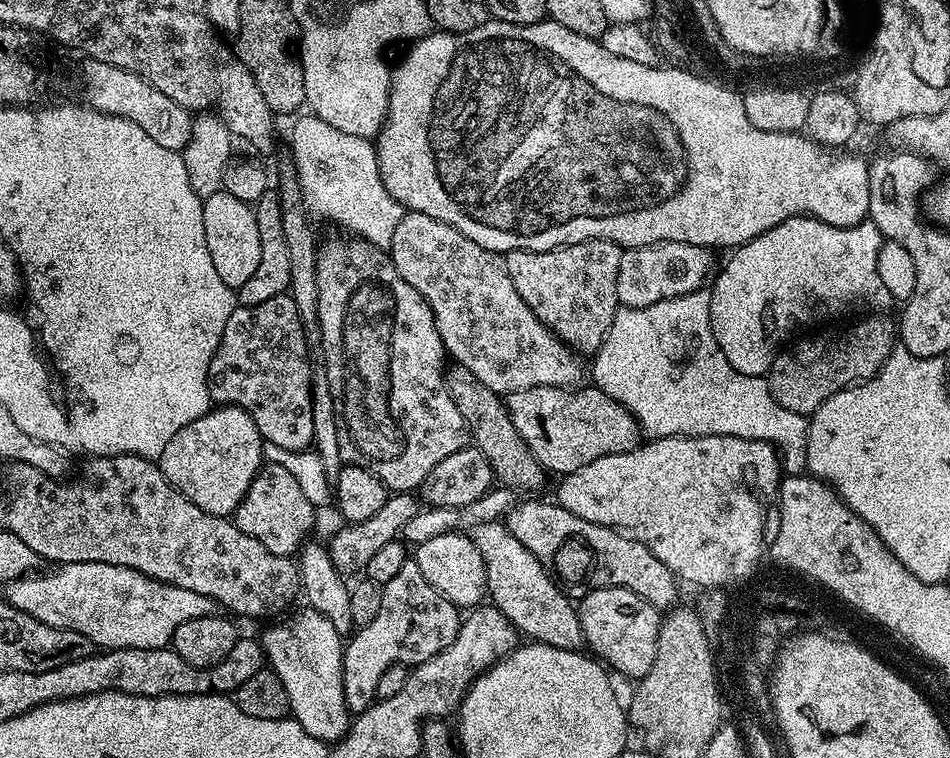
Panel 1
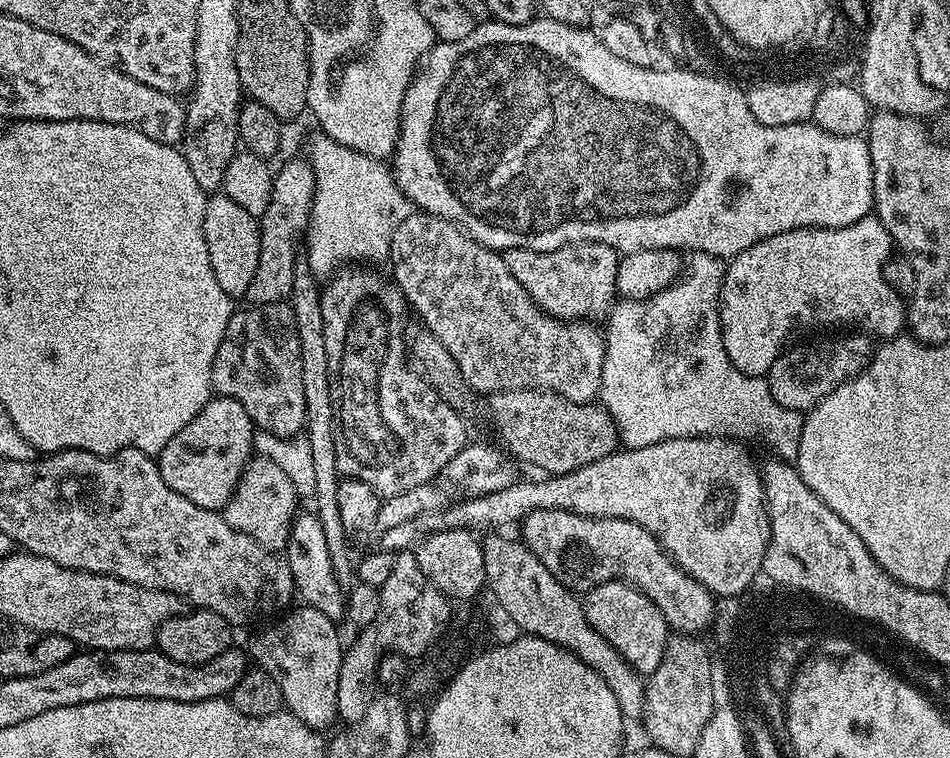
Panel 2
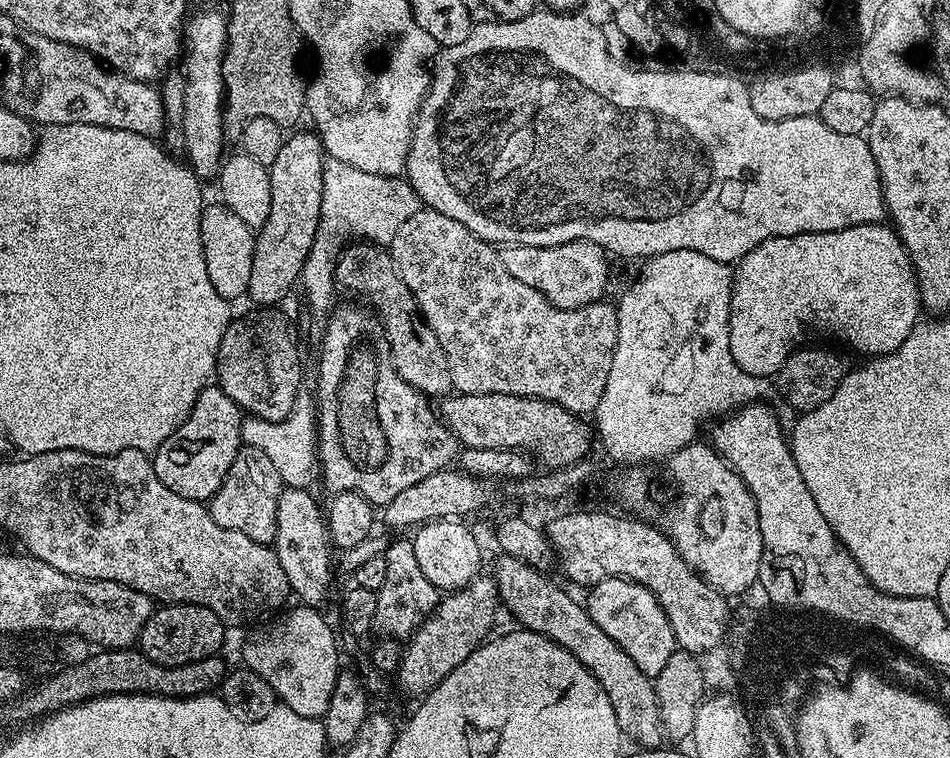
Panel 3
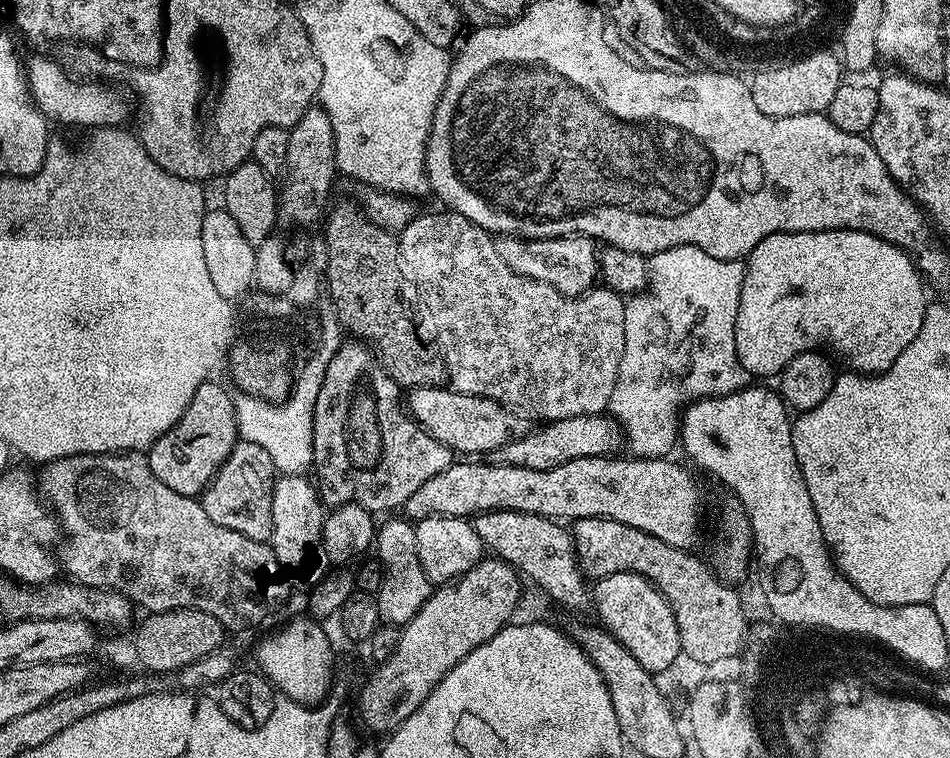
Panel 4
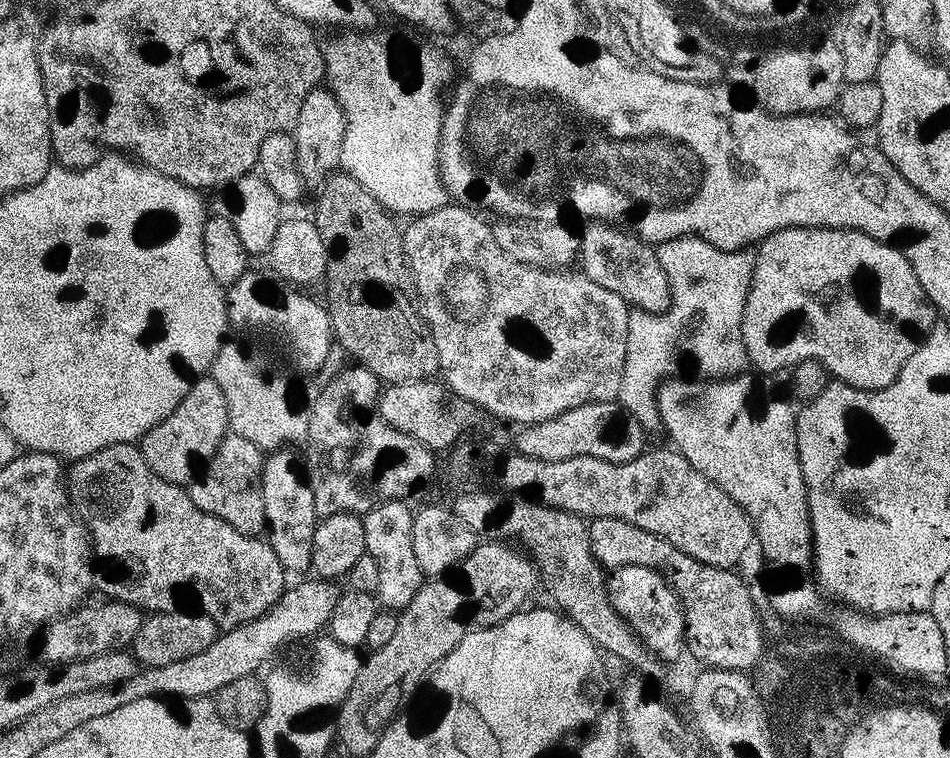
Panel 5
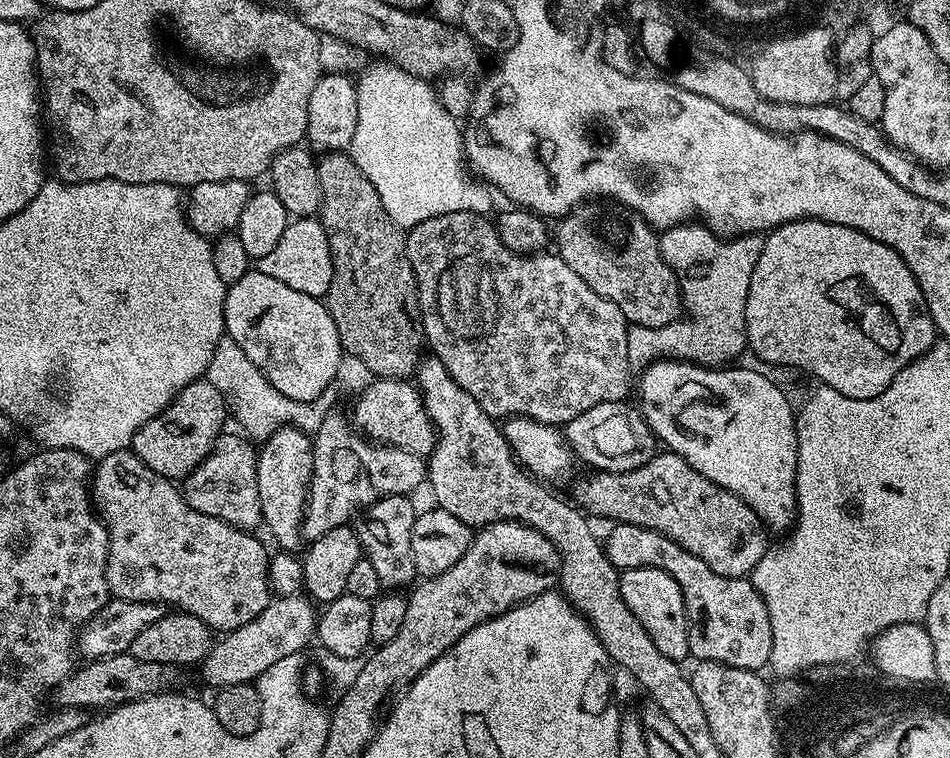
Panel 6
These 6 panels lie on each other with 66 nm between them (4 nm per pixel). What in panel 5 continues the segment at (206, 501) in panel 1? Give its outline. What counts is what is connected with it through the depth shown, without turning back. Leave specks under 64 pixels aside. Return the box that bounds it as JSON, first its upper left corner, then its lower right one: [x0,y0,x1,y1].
[138,374,229,486]

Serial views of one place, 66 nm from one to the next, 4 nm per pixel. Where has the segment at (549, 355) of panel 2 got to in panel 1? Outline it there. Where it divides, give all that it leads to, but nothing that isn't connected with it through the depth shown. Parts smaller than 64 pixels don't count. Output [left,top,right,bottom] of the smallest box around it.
[390,211,585,394]

